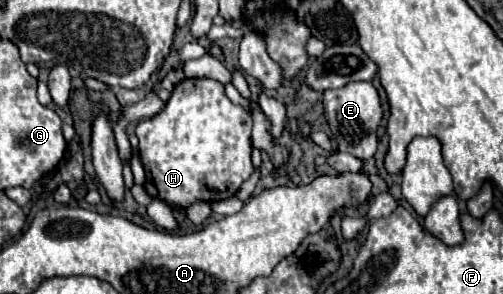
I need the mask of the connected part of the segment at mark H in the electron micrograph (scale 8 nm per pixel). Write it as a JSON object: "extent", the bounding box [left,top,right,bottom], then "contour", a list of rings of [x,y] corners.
{"extent":[136,79,252,209],"contour":[[[184,79],[172,91],[172,97],[160,113],[136,125],[138,155],[146,171],[144,189],[152,199],[160,199],[174,209],[186,209],[196,201],[216,203],[234,197],[242,183],[252,175],[252,117],[242,105],[234,105],[226,95],[222,83],[214,79]]]}

